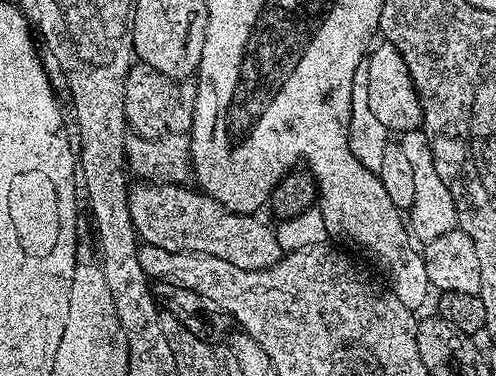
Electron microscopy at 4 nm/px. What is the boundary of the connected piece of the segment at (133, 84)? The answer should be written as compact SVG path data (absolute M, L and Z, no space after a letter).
M134 63L125 80L125 123L144 140L188 133L193 124L193 99L196 93L192 83L172 80L151 66Z

